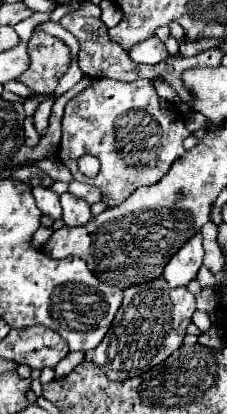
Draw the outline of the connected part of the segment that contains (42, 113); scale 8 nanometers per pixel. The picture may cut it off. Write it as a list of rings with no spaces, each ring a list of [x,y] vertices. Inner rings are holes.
[[[50,96],[48,100],[44,100],[44,102],[38,106],[38,110],[36,110],[36,114],[34,114],[34,128],[38,130],[40,136],[44,136],[46,128],[48,128],[48,118],[50,118],[50,108],[52,108],[52,104],[54,104],[54,98]]]

